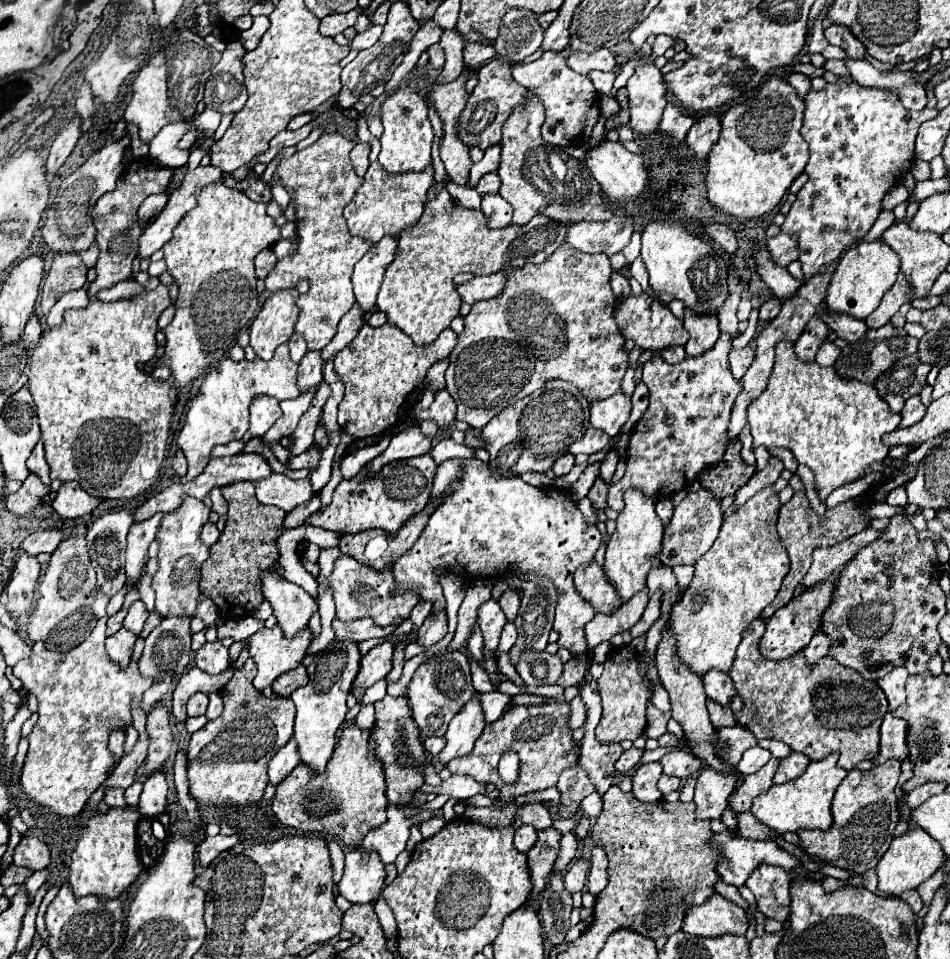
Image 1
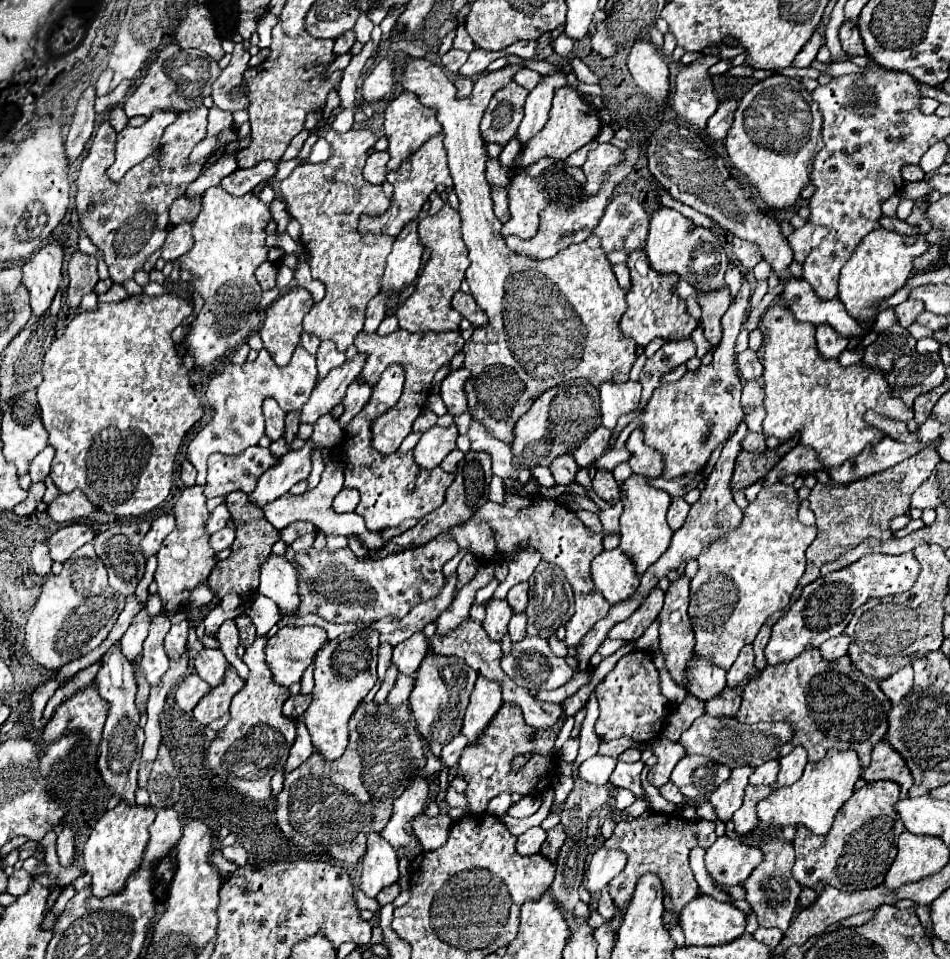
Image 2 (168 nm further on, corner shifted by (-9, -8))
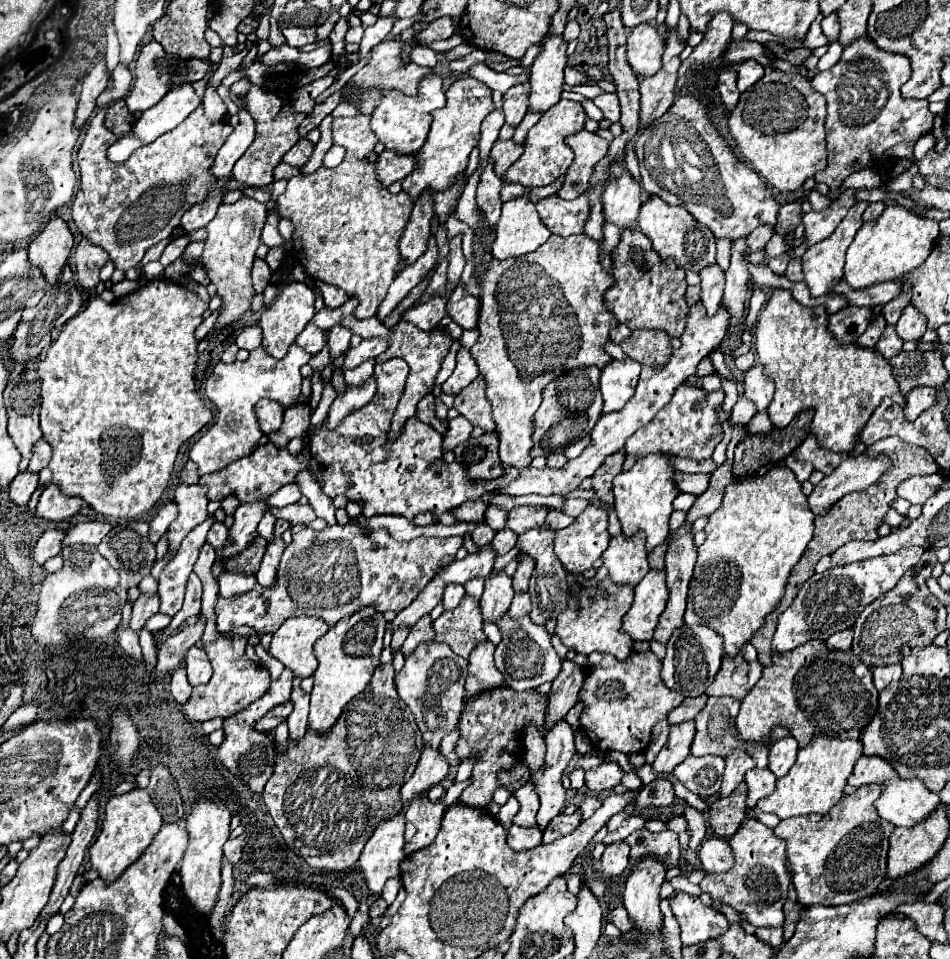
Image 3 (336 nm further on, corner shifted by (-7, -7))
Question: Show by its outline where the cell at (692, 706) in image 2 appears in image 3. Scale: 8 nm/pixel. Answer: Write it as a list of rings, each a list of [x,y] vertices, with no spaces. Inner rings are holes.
[[[707,695],[693,697],[693,699],[683,699],[683,703],[669,713],[669,717],[667,717],[669,725],[675,725],[675,723],[683,723],[683,721],[693,719],[705,707],[705,703],[707,703],[705,699],[707,699]]]

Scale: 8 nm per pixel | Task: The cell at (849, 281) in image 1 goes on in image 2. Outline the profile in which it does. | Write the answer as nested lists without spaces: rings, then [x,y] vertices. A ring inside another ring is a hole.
[[[891,230],[871,232],[847,260],[839,278],[839,300],[845,304],[847,312],[865,324],[873,324],[879,314],[879,304],[889,300],[911,276],[913,258],[927,250],[927,240],[919,238],[913,246],[905,246],[903,238]]]

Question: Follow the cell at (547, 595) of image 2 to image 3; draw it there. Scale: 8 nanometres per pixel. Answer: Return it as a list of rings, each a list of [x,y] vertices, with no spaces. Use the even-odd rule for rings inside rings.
[[[535,527],[535,529],[529,529],[525,531],[523,535],[519,535],[519,545],[521,545],[521,551],[527,553],[535,559],[535,569],[533,569],[533,575],[531,575],[531,583],[529,583],[529,595],[531,595],[531,603],[533,603],[533,609],[531,609],[531,619],[539,625],[543,625],[547,619],[555,617],[561,609],[567,607],[567,573],[563,571],[561,567],[561,561],[557,559],[555,551],[553,551],[553,533],[551,529],[545,529],[545,527]]]

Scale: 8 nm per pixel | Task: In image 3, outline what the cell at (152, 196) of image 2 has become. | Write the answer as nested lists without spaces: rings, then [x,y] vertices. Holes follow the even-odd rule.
[[[197,107],[179,127],[133,151],[133,157],[123,165],[115,165],[109,161],[107,149],[121,135],[111,133],[103,125],[105,113],[105,109],[99,109],[89,121],[77,153],[81,183],[73,197],[71,217],[83,237],[105,249],[117,269],[127,271],[141,263],[149,247],[171,237],[173,229],[179,227],[183,211],[193,207],[193,203],[201,203],[209,187],[219,181],[209,175],[209,167],[213,167],[213,159],[233,127],[227,121],[209,121],[203,107]]]

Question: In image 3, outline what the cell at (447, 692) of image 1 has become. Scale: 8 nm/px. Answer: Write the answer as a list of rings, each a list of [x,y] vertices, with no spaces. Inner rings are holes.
[[[429,641],[421,643],[421,647],[417,647],[411,655],[407,655],[403,669],[395,675],[395,689],[399,697],[413,711],[417,727],[423,733],[423,741],[431,743],[435,749],[439,747],[443,735],[457,729],[463,711],[465,671],[467,671],[467,659],[453,655],[453,651],[445,643]]]

